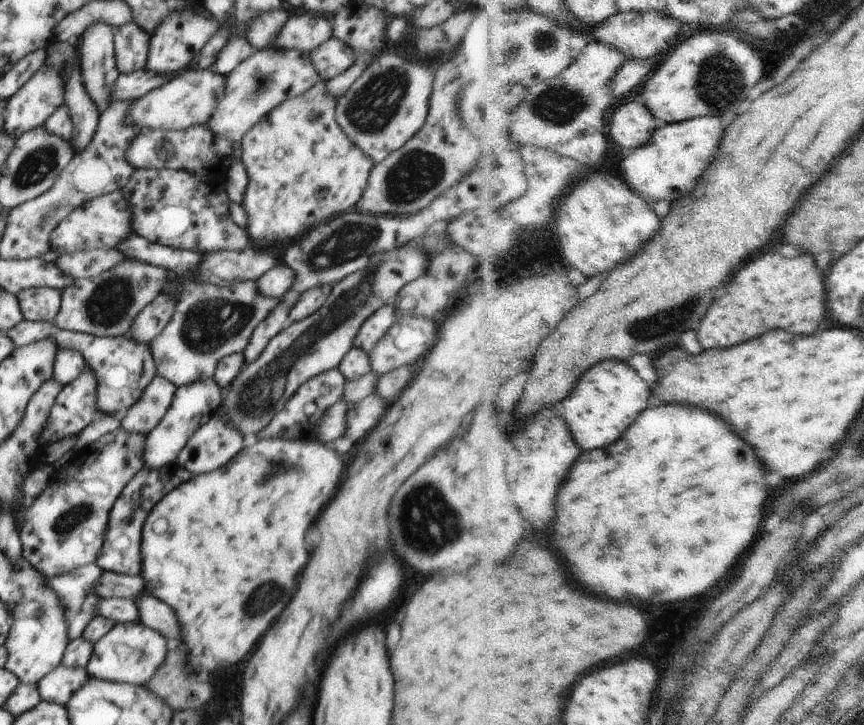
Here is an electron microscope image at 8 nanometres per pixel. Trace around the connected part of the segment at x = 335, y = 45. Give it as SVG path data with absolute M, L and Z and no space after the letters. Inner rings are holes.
M331 37L310 51L309 58L320 80L328 81L351 68L357 62L357 53L348 44Z

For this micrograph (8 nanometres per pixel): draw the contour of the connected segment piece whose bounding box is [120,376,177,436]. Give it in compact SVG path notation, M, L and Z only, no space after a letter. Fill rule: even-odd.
M156 376L143 393L142 399L120 420L120 428L126 433L147 436L167 414L176 390L167 379Z

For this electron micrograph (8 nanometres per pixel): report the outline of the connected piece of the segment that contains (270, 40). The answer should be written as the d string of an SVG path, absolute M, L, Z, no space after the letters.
M282 7L270 14L259 13L249 25L245 38L256 50L274 48L280 30L288 20L289 14Z

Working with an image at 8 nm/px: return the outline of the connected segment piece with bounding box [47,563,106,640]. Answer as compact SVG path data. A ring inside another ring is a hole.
M90 563L74 571L48 577L48 584L64 602L69 624L69 638L83 636L86 626L97 616L99 598L97 585L105 574L97 563Z

